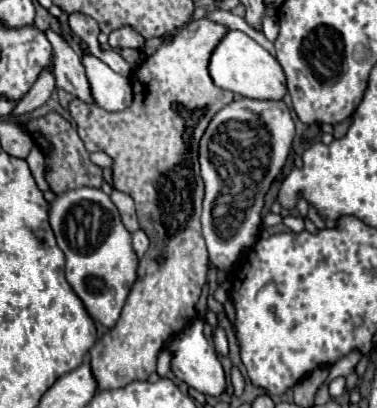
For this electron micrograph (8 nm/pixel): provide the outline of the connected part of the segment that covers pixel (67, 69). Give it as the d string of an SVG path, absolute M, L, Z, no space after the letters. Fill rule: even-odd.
M51 28L45 30L49 42L53 44L53 74L55 88L63 88L65 92L77 96L83 102L93 102L89 94L89 80L85 78L85 68L81 66L79 54Z

